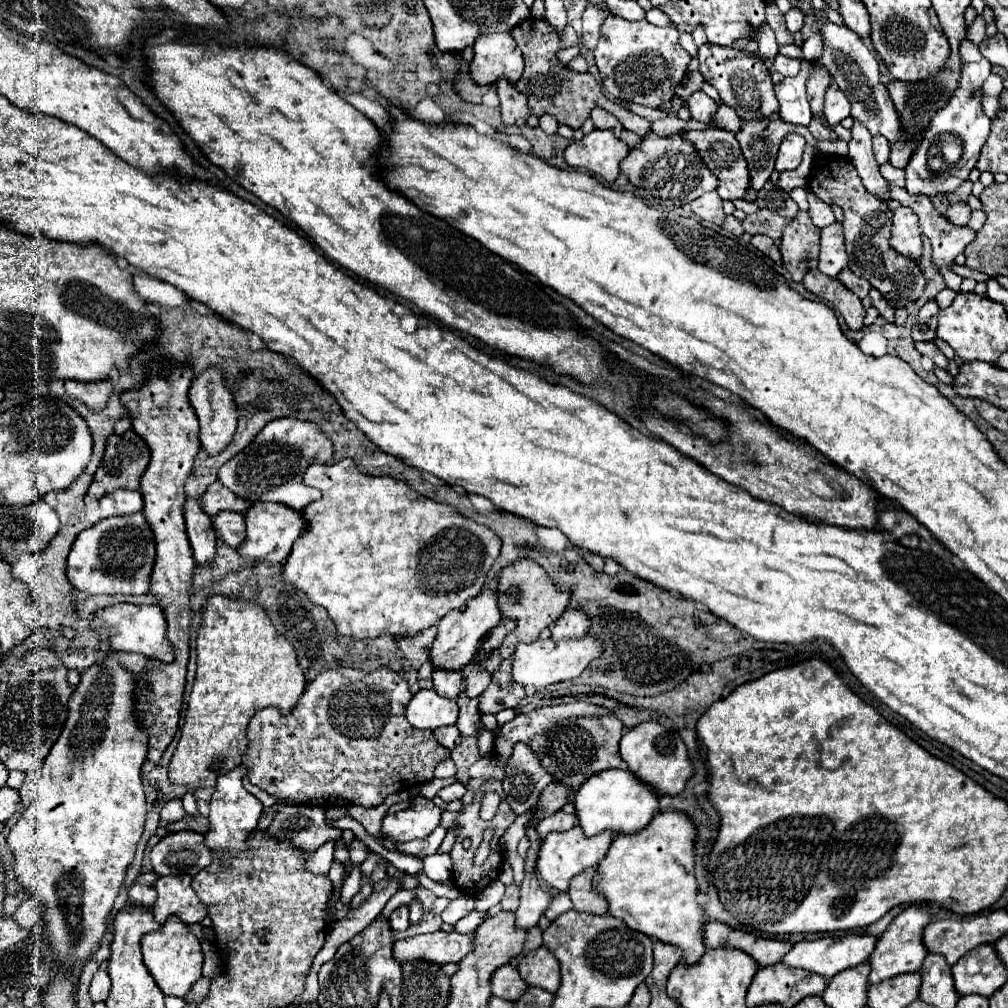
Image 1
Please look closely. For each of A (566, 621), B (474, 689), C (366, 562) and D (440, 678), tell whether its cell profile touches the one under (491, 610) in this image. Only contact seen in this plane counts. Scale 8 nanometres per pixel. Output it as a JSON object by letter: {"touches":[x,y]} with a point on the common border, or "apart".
{"A":"apart","B":{"touches":[467,664]},"C":{"touches":[465,604]},"D":{"touches":[448,669]}}

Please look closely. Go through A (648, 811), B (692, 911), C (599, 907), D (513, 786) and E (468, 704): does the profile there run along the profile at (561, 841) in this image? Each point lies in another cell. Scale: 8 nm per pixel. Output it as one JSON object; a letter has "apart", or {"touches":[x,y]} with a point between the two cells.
{"A":{"touches":[596,833]},"B":{"touches":[606,851]},"C":{"touches":[575,875]},"D":"apart","E":"apart"}

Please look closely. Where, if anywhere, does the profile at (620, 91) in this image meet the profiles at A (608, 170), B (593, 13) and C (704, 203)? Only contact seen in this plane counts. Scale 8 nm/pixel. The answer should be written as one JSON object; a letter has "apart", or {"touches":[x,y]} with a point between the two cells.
{"A":"apart","B":{"touches":[601,32]},"C":"apart"}

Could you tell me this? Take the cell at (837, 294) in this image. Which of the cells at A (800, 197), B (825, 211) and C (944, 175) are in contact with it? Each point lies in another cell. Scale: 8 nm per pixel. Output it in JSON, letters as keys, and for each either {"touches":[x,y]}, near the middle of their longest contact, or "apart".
{"A":"apart","B":"apart","C":"apart"}

